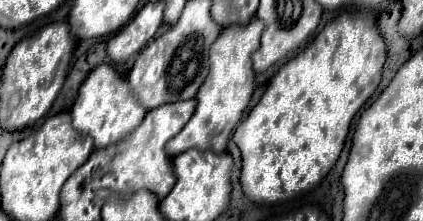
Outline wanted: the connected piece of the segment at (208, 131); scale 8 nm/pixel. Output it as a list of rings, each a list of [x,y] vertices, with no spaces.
[[[253,18],[247,26],[231,26],[211,46],[209,54],[209,76],[197,92],[197,108],[185,128],[167,142],[167,154],[173,158],[189,148],[203,148],[213,152],[225,152],[227,140],[233,136],[235,126],[241,122],[245,108],[249,106],[255,90],[255,72],[251,68],[251,54],[259,48],[263,22]]]

